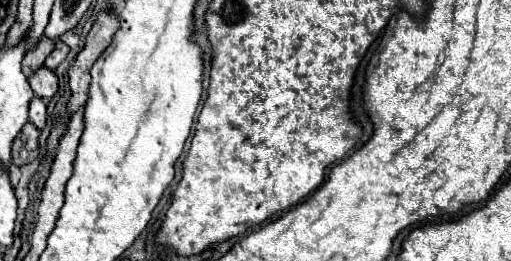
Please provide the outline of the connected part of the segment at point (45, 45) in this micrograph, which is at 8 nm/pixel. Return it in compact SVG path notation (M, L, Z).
M44 36L44 38L40 40L40 44L38 44L32 52L28 52L28 54L24 56L24 60L22 60L22 72L24 72L26 76L32 76L32 72L36 72L38 68L44 66L44 60L46 60L46 56L52 52L52 48L54 48L54 42Z

